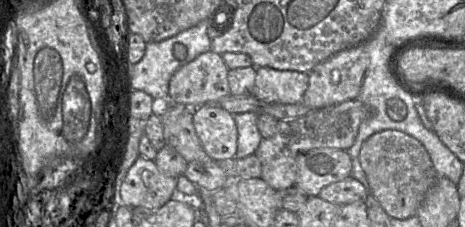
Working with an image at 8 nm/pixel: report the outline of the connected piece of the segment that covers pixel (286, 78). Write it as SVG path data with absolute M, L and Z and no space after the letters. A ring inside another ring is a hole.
M259 67L256 68L255 85L251 95L269 103L302 103L308 82L307 72Z

